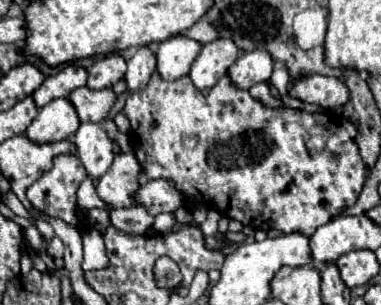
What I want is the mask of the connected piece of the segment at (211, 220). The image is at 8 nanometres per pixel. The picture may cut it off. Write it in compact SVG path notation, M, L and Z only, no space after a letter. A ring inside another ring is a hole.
M208 208L208 216L206 216L204 224L202 224L202 232L204 234L216 234L218 220L220 220L220 212L216 212L216 208Z

